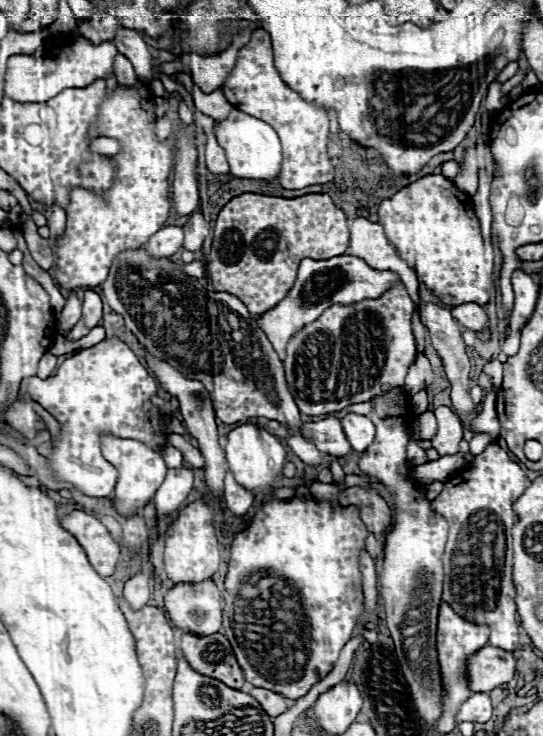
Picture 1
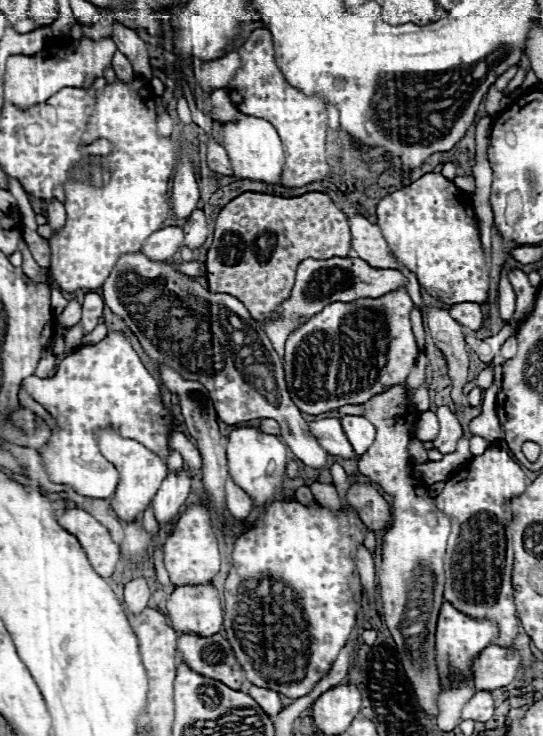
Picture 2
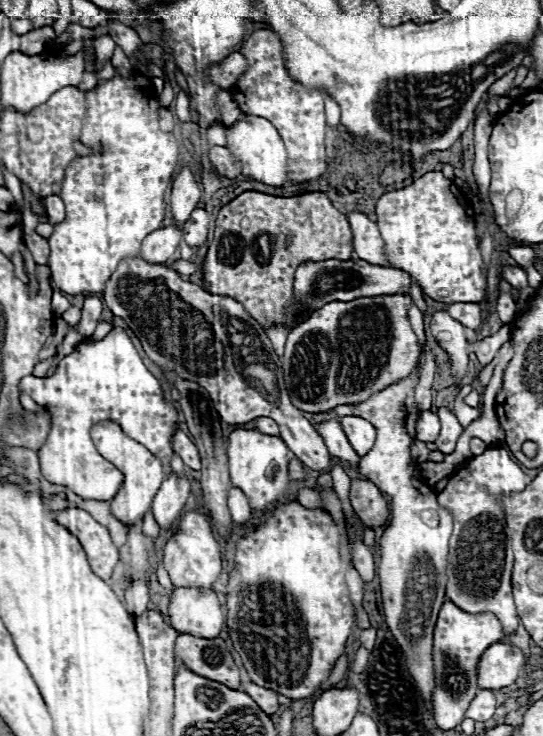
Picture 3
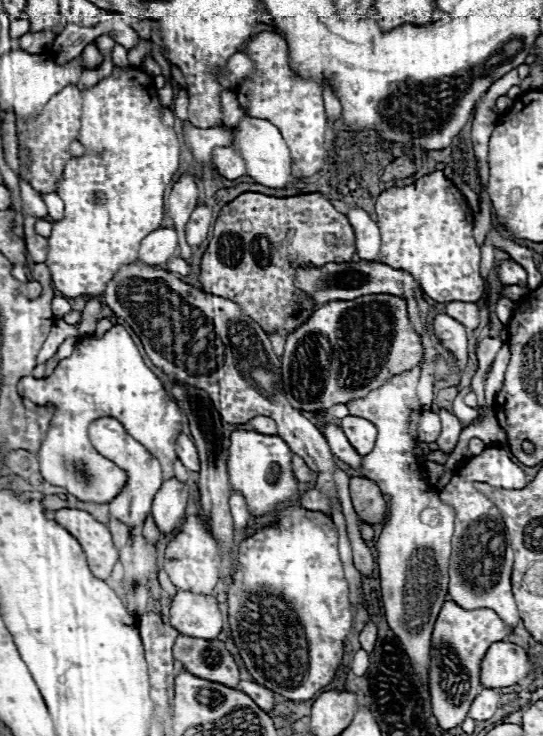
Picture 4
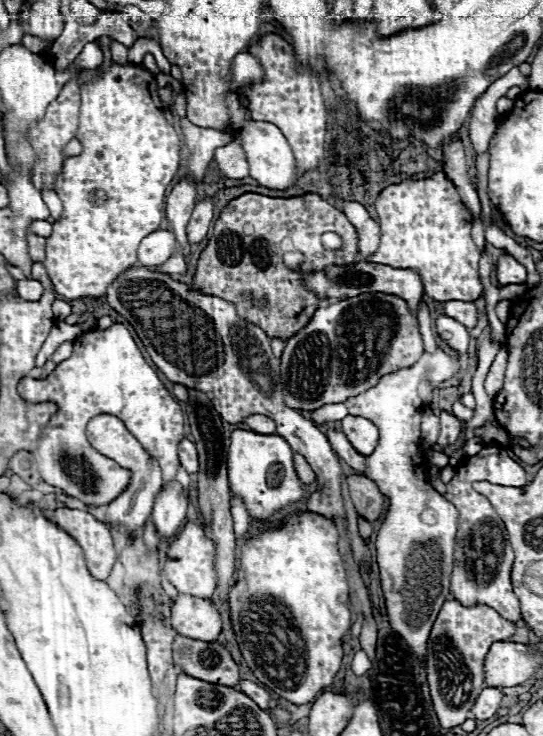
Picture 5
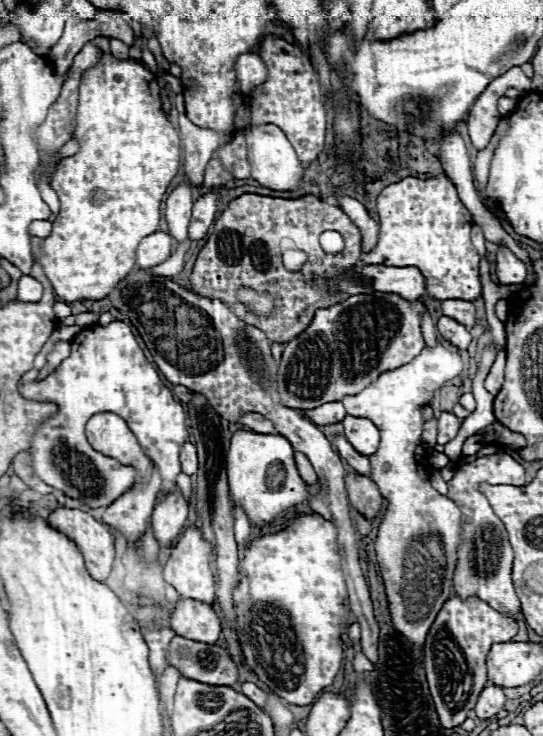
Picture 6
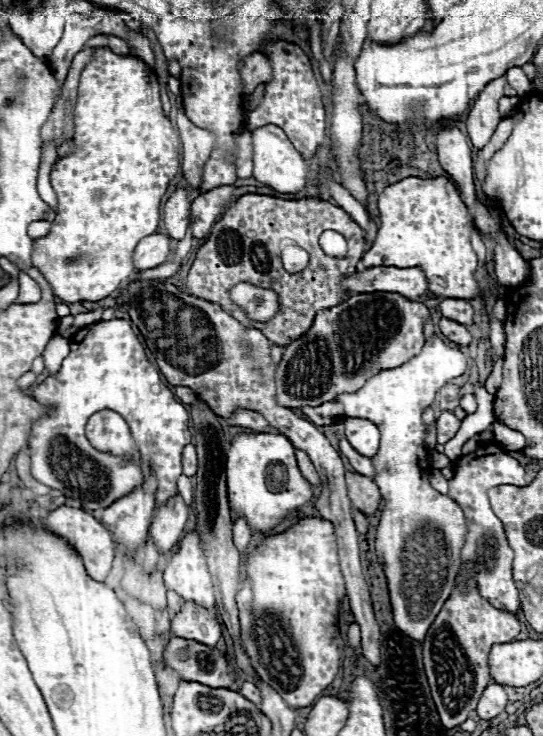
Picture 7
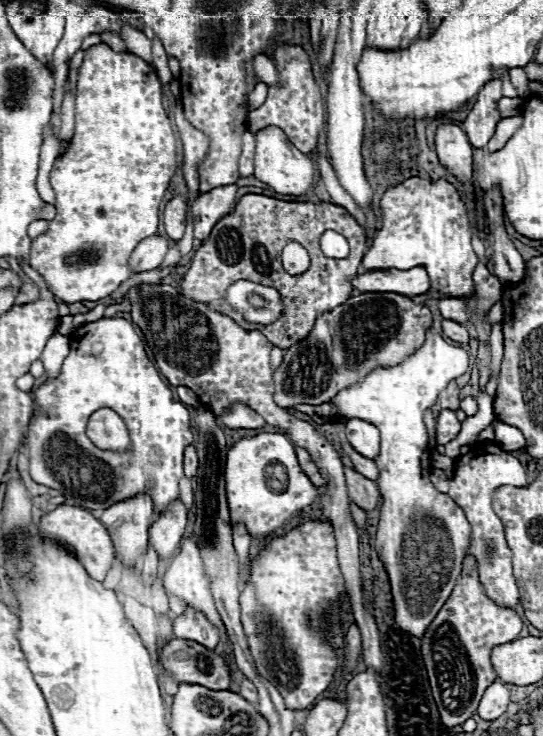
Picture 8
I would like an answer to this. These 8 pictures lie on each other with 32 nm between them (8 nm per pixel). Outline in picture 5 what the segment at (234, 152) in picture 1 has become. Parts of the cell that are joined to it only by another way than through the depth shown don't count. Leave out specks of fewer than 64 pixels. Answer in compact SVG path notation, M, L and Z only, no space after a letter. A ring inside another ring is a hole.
M248 120L244 122L244 126L240 128L240 138L242 138L242 146L250 164L250 176L254 180L258 180L260 186L272 188L272 190L286 190L292 188L298 180L298 168L296 168L296 158L292 154L290 144L286 142L284 134L270 122L254 122Z

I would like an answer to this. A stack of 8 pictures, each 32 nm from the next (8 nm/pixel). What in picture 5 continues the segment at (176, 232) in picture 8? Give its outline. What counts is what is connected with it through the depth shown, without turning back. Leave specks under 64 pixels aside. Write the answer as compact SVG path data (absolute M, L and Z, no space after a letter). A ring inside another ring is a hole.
M184 178L180 184L176 184L170 196L166 198L166 218L170 220L170 230L174 232L178 244L184 248L184 254L190 252L186 226L194 210L194 204L196 204L196 184L190 178Z

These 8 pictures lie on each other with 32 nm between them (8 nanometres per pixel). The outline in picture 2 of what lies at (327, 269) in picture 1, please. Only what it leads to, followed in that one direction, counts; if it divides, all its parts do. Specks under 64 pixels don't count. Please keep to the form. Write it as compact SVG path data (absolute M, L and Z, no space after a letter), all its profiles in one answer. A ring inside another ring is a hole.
M330 258L330 260L302 260L296 274L296 284L292 296L280 306L278 318L268 320L262 328L274 344L278 356L284 356L284 342L292 330L318 314L326 304L332 302L352 302L358 298L378 298L388 292L406 288L404 274L392 268L372 268L360 258Z

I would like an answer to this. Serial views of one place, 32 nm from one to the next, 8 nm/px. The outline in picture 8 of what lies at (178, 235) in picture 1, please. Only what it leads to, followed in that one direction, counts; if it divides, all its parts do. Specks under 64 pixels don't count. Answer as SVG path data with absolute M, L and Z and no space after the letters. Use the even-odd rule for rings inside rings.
M150 236L144 238L130 256L130 272L140 274L146 270L156 270L168 250L168 240L162 236Z

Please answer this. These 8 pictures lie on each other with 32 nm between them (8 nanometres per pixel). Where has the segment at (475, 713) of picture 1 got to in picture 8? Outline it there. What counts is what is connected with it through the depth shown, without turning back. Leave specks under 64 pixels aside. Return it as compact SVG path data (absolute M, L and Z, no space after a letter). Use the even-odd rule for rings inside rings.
M494 682L486 688L480 706L478 706L478 714L482 720L496 720L498 716L502 716L506 712L510 704L510 690L508 684L504 682Z

